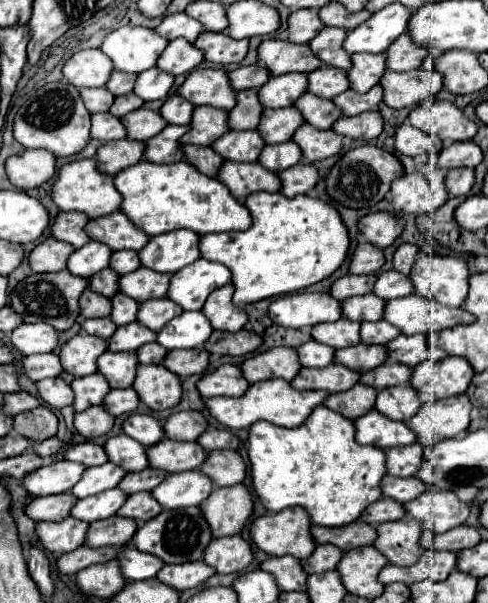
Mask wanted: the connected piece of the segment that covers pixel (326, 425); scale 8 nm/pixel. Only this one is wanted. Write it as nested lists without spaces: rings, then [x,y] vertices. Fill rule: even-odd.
[[[324,405],[316,407],[310,413],[308,423],[302,423],[296,429],[270,425],[266,421],[254,423],[254,427],[250,427],[248,437],[248,457],[252,463],[254,491],[258,493],[264,507],[272,513],[300,505],[310,513],[314,525],[342,527],[354,523],[370,503],[382,497],[380,483],[386,475],[386,453],[374,445],[360,445],[356,441],[354,421],[330,411]]]

